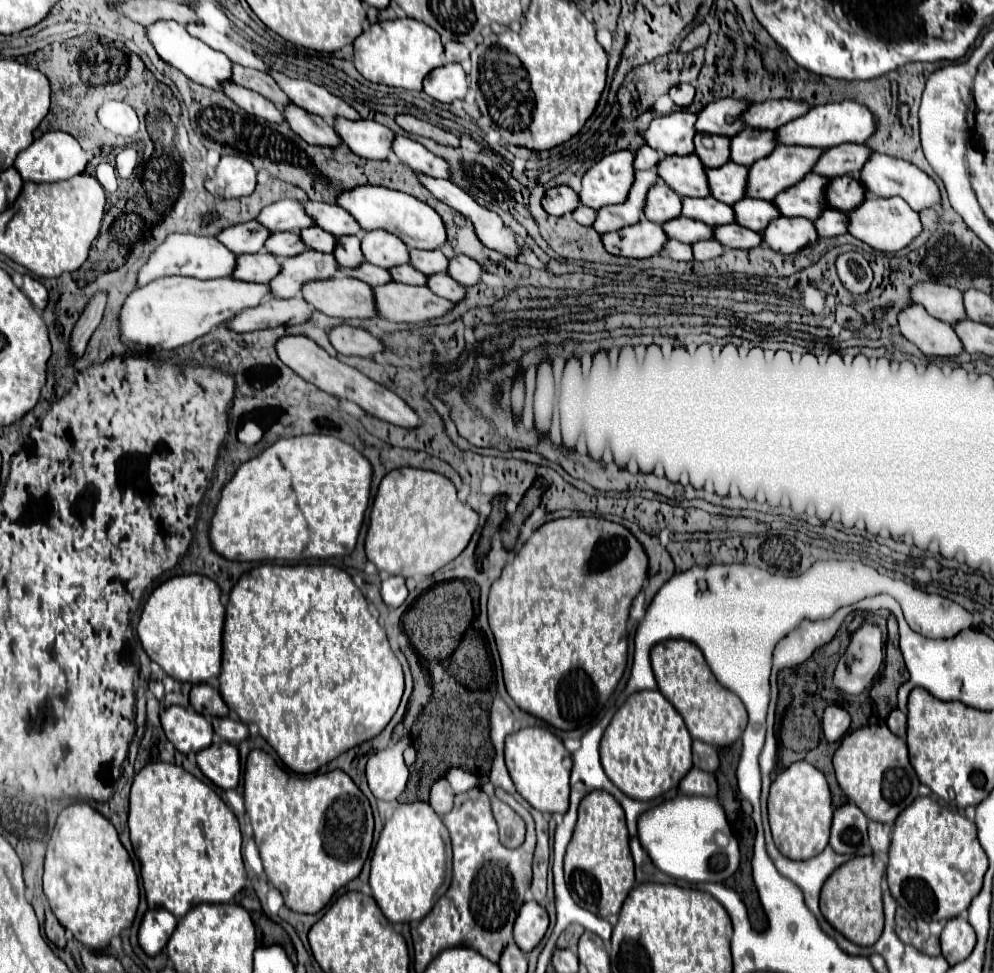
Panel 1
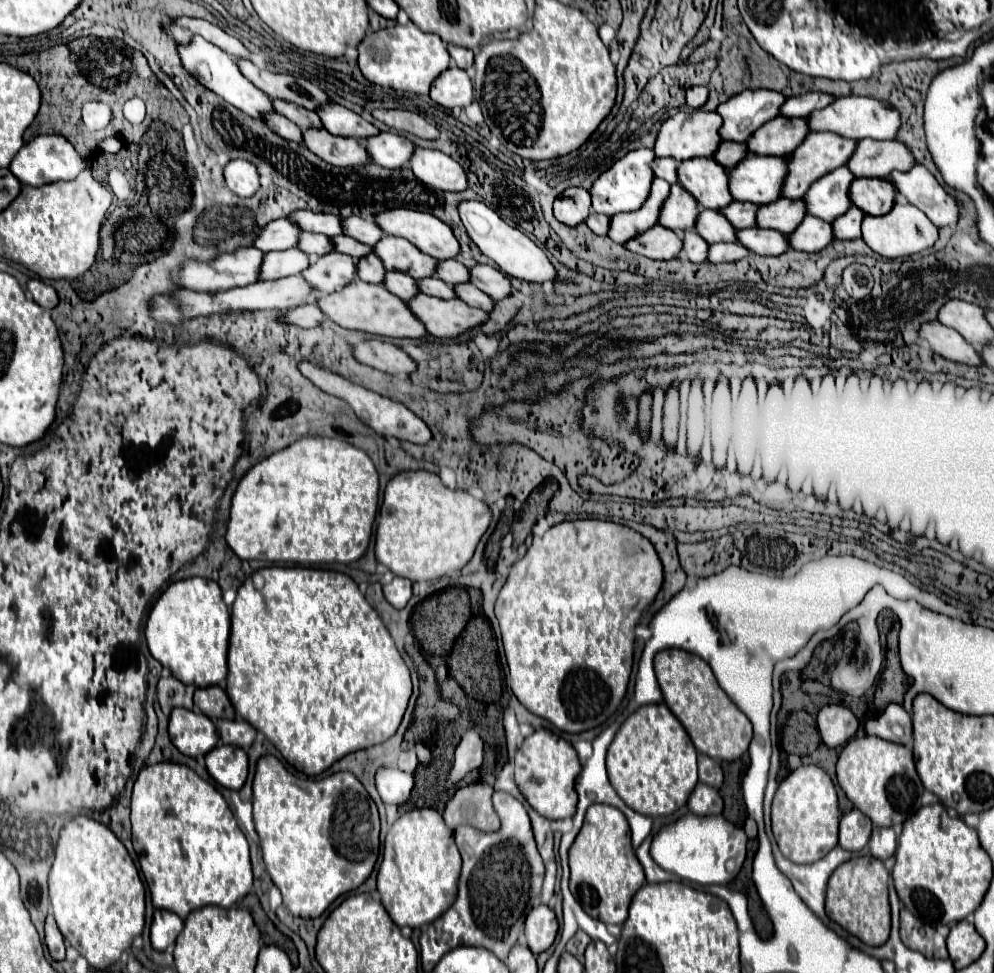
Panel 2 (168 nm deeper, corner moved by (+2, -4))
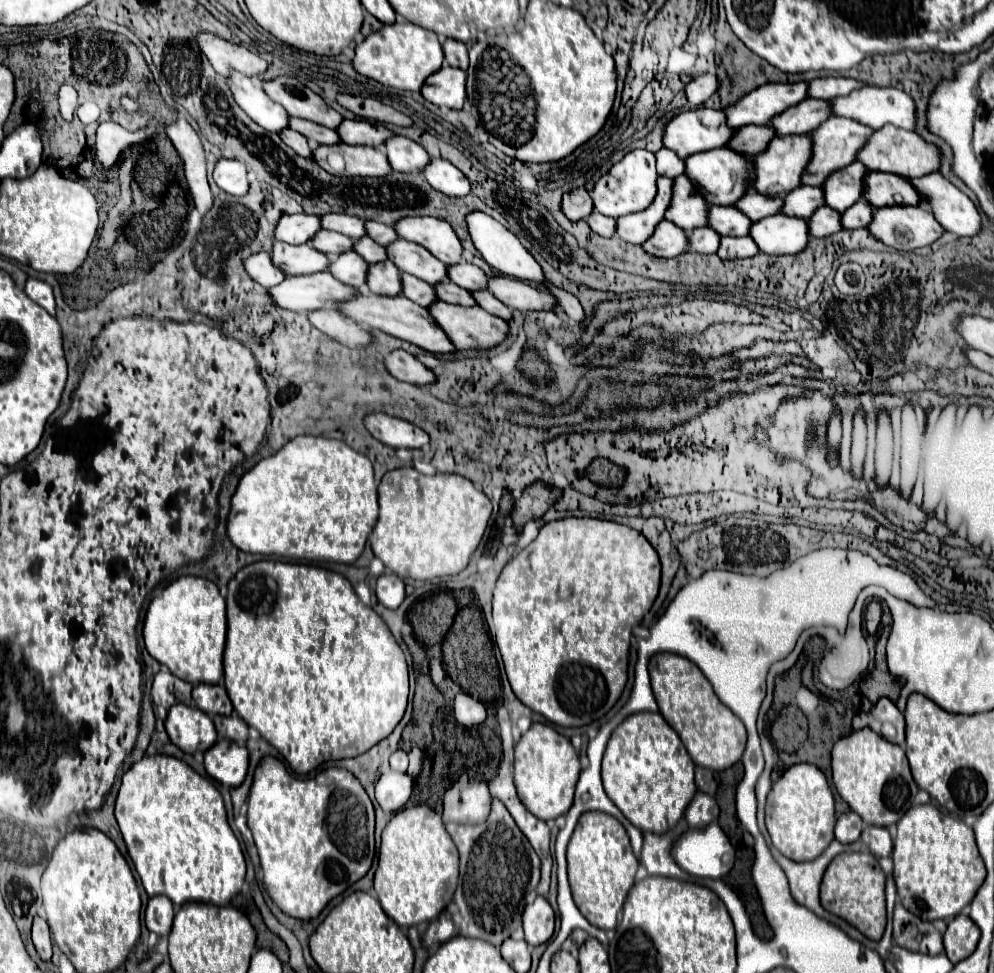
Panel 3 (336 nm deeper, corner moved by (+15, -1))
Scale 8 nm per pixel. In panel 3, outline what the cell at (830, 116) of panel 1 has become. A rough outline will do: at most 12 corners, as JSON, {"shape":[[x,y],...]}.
{"shape":[[865,86],[833,98],[833,114],[879,130],[915,130],[915,100]]}

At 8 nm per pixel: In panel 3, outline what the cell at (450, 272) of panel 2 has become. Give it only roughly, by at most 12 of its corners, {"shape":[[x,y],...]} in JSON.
{"shape":[[469,262],[449,266],[449,280],[469,292],[489,290],[487,274]]}

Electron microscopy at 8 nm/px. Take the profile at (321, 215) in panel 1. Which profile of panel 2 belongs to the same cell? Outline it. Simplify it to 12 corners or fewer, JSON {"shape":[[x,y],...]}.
{"shape":[[342,217],[344,235],[374,247],[382,231],[374,221]]}

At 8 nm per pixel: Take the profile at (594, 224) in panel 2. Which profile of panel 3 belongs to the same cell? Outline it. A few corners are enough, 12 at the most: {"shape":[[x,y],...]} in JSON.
{"shape":[[593,212],[587,222],[603,238],[615,236],[615,218]]}

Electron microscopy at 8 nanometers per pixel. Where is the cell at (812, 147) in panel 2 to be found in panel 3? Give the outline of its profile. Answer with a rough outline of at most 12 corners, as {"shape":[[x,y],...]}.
{"shape":[[831,116],[813,136],[803,184],[857,160],[873,128]]}

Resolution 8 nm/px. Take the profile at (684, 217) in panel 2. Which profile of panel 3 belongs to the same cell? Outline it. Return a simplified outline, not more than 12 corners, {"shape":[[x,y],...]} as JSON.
{"shape":[[677,176],[667,220],[693,232],[709,224],[703,192]]}

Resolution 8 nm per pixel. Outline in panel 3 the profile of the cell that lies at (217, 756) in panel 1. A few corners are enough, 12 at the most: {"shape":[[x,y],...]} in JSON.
{"shape":[[219,740],[205,752],[207,774],[241,786],[249,750]]}

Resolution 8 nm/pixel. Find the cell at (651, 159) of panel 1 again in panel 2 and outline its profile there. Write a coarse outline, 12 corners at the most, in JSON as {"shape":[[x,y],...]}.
{"shape":[[670,157],[654,159],[654,175],[676,183],[676,163]]}

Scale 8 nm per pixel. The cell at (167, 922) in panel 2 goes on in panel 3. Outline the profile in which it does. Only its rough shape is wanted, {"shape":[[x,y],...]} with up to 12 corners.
{"shape":[[153,896],[145,910],[151,932],[167,936],[173,924],[173,902]]}

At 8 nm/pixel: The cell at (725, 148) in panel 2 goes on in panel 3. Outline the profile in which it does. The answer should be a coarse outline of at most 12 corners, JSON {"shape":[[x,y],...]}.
{"shape":[[773,126],[739,128],[727,146],[757,156],[775,138]]}

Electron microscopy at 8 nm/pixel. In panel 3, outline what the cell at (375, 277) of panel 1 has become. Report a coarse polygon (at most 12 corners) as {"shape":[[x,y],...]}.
{"shape":[[401,274],[403,296],[425,308],[439,300],[435,288]]}

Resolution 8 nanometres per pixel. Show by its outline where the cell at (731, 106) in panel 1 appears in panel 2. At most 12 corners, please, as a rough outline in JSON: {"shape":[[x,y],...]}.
{"shape":[[742,91],[716,109],[718,135],[744,143],[778,115],[784,95]]}

